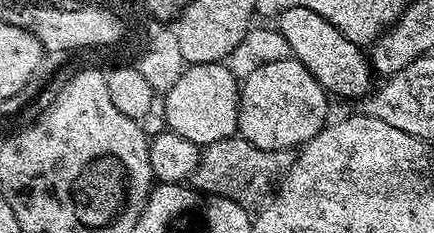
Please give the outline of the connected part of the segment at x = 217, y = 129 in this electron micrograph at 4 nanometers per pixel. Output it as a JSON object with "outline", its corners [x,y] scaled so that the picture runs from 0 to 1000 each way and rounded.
{"outline":[[[525,270],[505,275],[438,275],[426,313],[394,369],[389,395],[378,399],[380,515],[387,562],[431,592],[431,609],[449,609],[456,627],[470,627],[486,609],[505,609],[525,584],[548,579],[551,554],[546,511],[551,506],[551,455],[555,451],[555,386],[551,373],[551,326],[528,296]]]}

